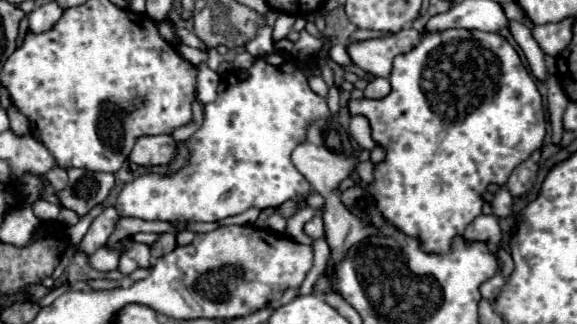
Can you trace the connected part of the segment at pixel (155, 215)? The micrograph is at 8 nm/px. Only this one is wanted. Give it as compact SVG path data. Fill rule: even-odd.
M272 53L260 57L246 71L232 71L222 77L216 101L204 107L202 127L186 141L190 147L190 163L174 177L142 175L128 183L116 203L122 217L140 217L146 221L168 221L184 231L188 223L196 221L222 221L230 215L238 215L250 207L264 209L276 207L288 199L304 199L312 189L310 183L296 171L290 161L292 149L304 141L304 129L308 121L330 117L326 99L312 93L306 81L306 71L290 53Z

